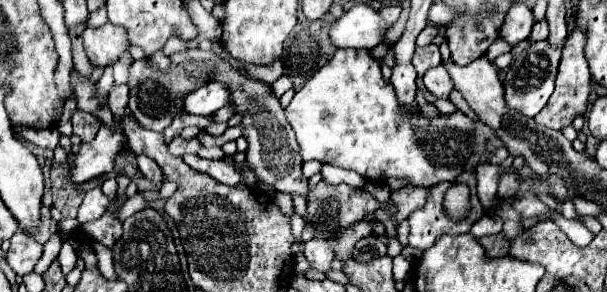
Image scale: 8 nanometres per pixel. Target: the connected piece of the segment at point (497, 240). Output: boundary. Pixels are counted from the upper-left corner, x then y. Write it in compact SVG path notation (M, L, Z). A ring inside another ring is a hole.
M496 233L496 235L490 235L490 237L482 237L482 239L478 239L478 243L486 249L488 257L502 257L502 255L508 255L510 239L506 239L504 233Z

